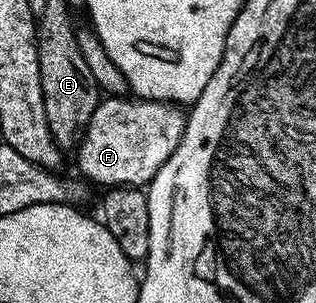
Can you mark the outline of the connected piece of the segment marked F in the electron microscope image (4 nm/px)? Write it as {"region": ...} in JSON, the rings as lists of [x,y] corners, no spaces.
{"region":[[[126,96],[99,99],[76,149],[78,168],[91,185],[146,186],[172,158],[186,132],[188,116],[179,105],[164,100]]]}

